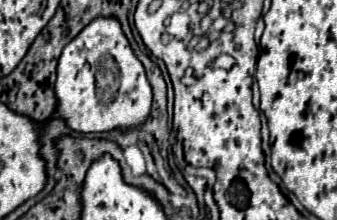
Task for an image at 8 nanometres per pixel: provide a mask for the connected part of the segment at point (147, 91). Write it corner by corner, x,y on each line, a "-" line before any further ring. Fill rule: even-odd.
96,18
62,50
58,60
56,100
52,120
60,118
70,130
82,134
118,128
130,130
148,120
152,88
146,80
142,62
134,56
116,18

